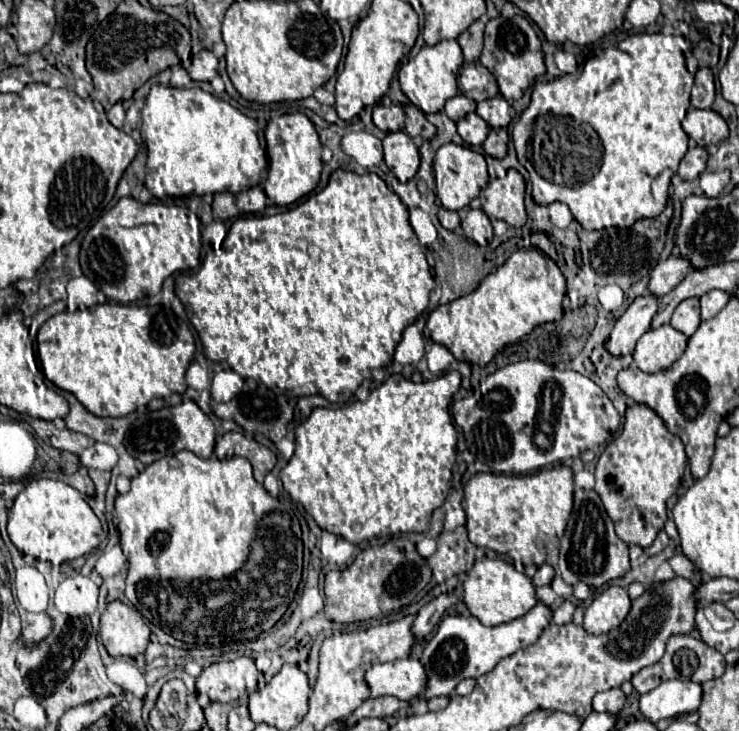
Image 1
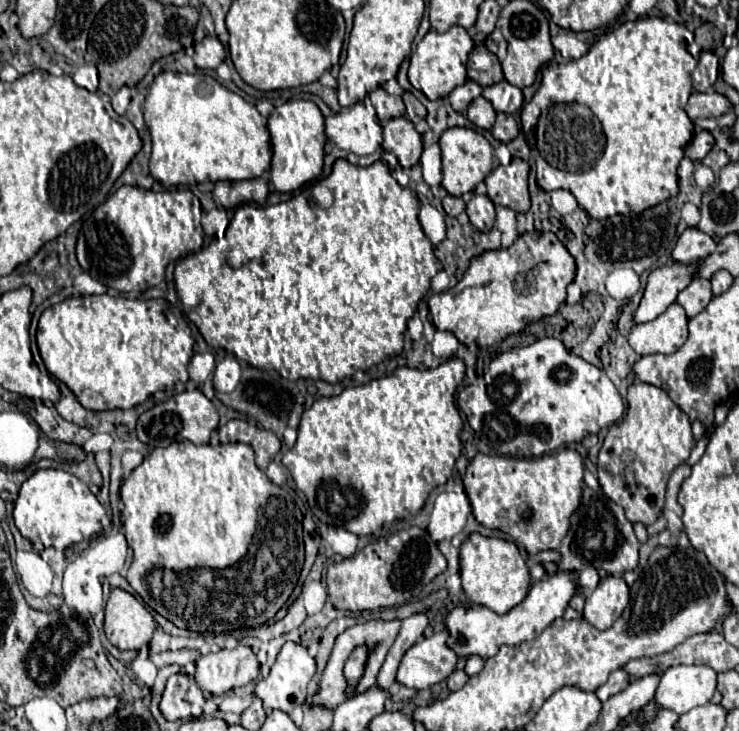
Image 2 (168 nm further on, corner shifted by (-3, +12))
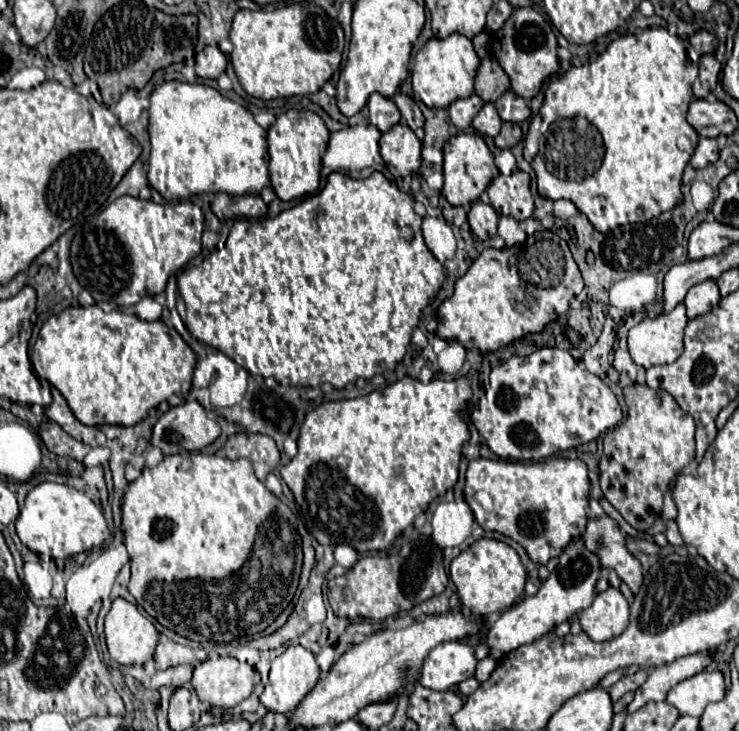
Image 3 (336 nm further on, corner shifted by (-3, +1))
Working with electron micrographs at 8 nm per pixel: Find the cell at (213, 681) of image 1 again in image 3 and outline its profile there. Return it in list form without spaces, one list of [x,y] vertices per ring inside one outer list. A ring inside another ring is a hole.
[[[220,657],[196,665],[192,685],[200,701],[230,709],[252,693],[254,675],[256,671],[248,663],[240,663],[234,657]]]

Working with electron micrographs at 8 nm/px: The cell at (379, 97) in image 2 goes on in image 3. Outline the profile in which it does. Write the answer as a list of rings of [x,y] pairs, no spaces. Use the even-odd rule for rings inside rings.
[[[372,93],[368,99],[370,109],[370,123],[378,127],[378,131],[388,131],[396,123],[400,123],[400,111],[392,99],[382,97],[380,93]]]

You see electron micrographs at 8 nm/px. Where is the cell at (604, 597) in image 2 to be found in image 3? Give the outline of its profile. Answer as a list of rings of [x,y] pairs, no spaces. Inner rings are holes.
[[[608,587],[604,593],[596,595],[596,599],[592,601],[592,605],[588,609],[584,609],[580,613],[580,625],[592,641],[608,641],[608,639],[618,637],[624,631],[624,627],[628,625],[628,613],[630,613],[628,611],[628,601],[620,593],[620,589]]]

